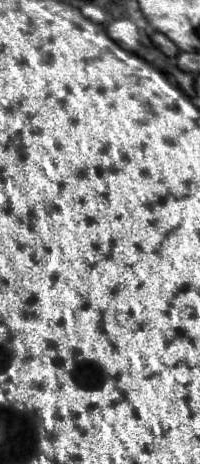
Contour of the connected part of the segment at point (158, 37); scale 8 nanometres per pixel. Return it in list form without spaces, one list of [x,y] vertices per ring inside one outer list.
[[[155,32],[155,34],[151,34],[151,42],[153,42],[153,46],[155,48],[159,48],[165,56],[169,56],[169,58],[175,58],[177,56],[177,46],[165,36],[165,34],[161,34],[161,32]]]

